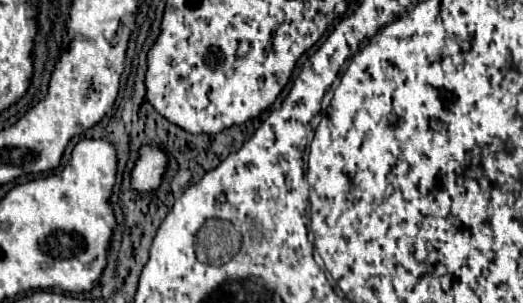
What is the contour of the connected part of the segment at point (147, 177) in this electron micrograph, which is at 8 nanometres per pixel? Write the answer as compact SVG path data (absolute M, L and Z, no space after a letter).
M141 147L139 159L131 173L131 185L137 193L153 191L159 187L167 169L167 155L157 147Z

